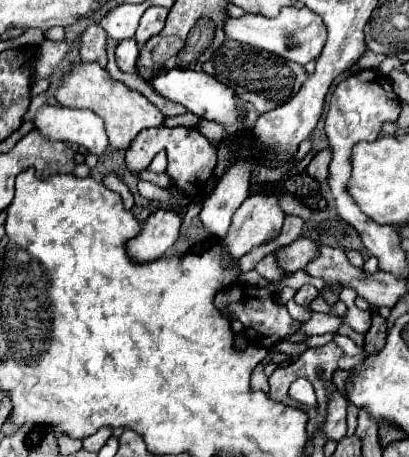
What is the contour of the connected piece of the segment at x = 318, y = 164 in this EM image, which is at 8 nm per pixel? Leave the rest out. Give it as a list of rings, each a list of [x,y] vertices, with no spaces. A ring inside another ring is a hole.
[[[326,149],[326,151],[320,151],[312,159],[312,163],[308,165],[306,171],[308,171],[308,175],[312,175],[318,181],[326,181],[326,177],[328,177],[328,163],[330,163],[330,151]]]

